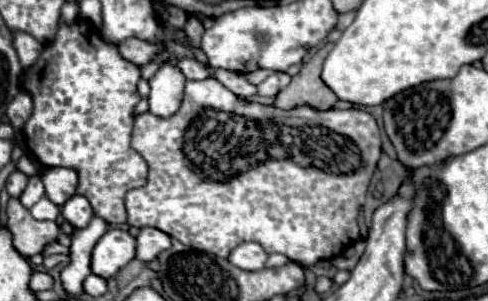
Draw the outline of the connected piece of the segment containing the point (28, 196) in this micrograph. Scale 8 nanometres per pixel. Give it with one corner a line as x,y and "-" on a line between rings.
35,175
35,177
29,177
29,183
27,183
27,187
25,187
25,191
21,193
21,197
19,197
19,201
27,207
27,209
31,209
41,197
45,195
45,189
43,189
43,181

